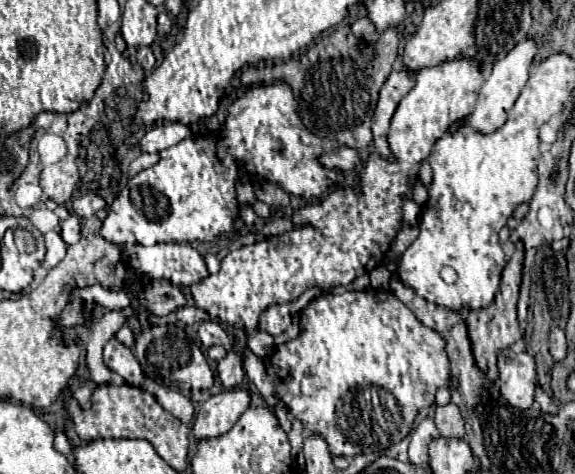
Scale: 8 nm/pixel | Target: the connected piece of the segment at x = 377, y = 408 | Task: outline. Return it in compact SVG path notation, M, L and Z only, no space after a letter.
M381 289L345 291L341 295L329 293L329 295L323 295L323 297L311 299L299 311L299 329L303 329L303 331L295 339L291 339L289 343L281 343L281 345L273 347L273 353L269 357L265 357L265 367L267 367L267 373L269 373L271 381L275 383L277 397L285 403L285 407L293 413L293 417L303 423L303 437L305 439L313 437L313 435L323 437L327 441L329 453L333 457L337 457L337 455L355 457L355 455L361 455L361 453L381 453L381 451L389 449L391 445L399 443L411 431L417 411L435 401L435 391L439 387L449 385L449 357L445 353L445 343L443 343L441 335L431 331L429 327L423 327L423 323L417 321L413 311L407 309L399 299L395 299L395 295L391 295L391 291L381 291Z

